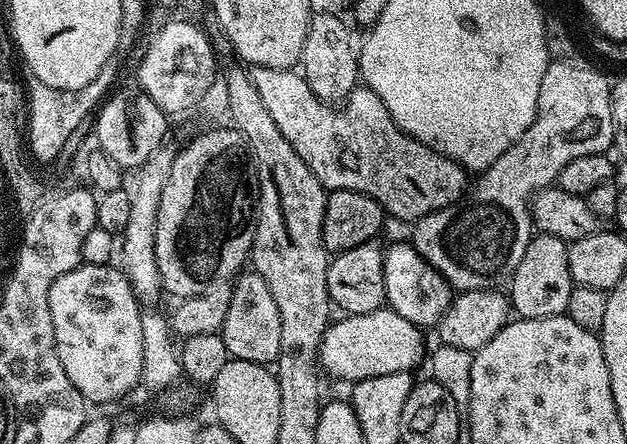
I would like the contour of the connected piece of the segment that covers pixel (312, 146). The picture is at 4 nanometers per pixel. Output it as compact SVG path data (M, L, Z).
M255 65L250 66L246 74L253 87L257 88L261 103L265 103L273 123L277 123L277 131L281 131L281 135L289 139L293 151L301 155L309 171L313 171L313 175L323 184L324 189L352 189L369 195L383 208L384 214L391 216L392 213L397 220L408 223L414 223L433 211L449 207L464 196L469 185L469 177L463 166L399 129L389 115L385 103L381 103L381 99L372 89L357 87L347 96L347 100L342 102L340 109L343 110L334 113L331 110L334 108L330 104L313 95L302 72Z

